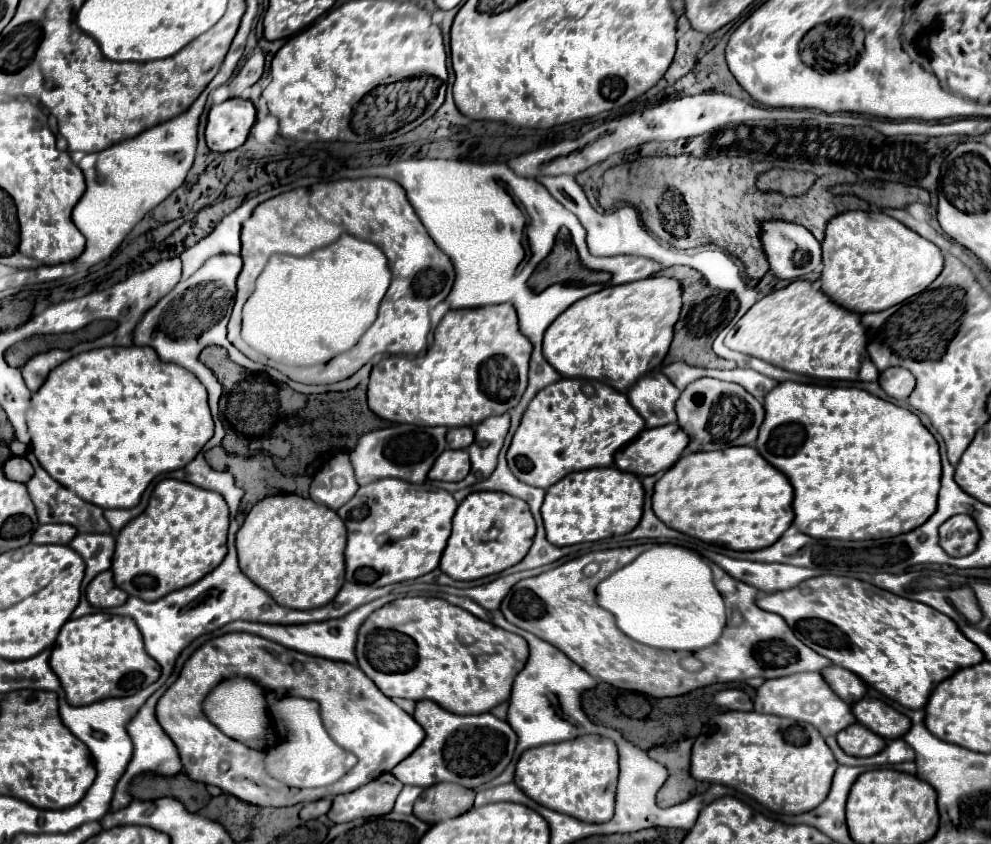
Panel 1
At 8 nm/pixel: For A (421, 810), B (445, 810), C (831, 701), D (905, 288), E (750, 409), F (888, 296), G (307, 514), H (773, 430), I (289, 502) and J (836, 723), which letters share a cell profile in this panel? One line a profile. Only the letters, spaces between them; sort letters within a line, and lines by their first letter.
A B
C J
D F
E
G I
H

